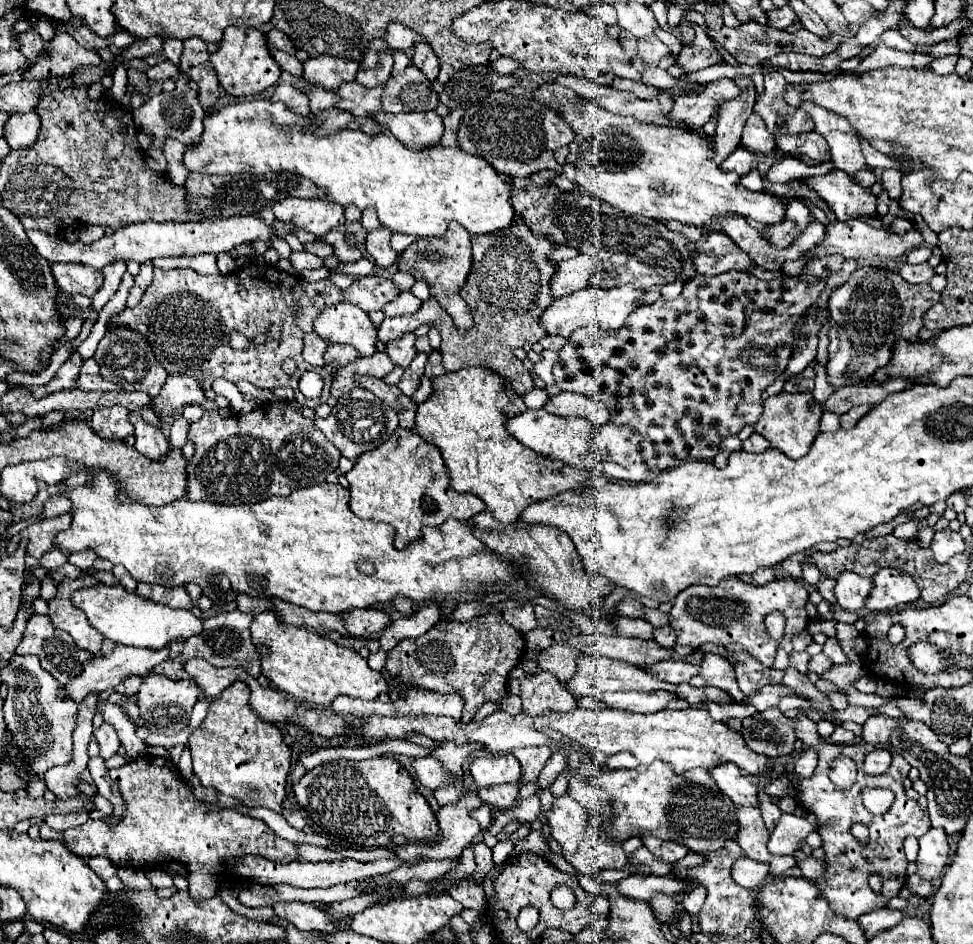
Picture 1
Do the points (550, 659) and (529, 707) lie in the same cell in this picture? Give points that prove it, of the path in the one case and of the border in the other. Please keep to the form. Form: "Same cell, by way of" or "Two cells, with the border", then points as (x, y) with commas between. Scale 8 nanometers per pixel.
Two cells, with the border (534, 672), (553, 673), (553, 676), (556, 676), (557, 680), (560, 680), (563, 684), (566, 685)

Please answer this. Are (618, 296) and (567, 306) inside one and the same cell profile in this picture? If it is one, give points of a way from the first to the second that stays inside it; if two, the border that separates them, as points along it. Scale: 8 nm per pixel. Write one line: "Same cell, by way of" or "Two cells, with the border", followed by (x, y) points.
Same cell, by way of (592, 304)

